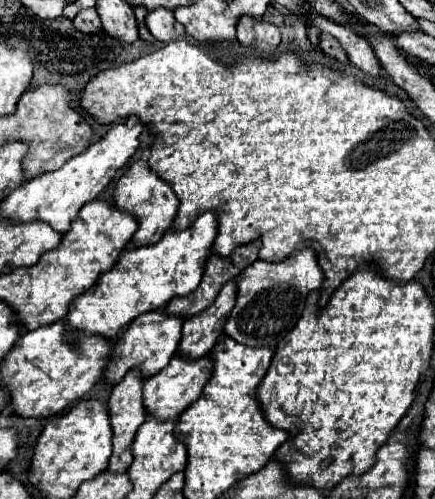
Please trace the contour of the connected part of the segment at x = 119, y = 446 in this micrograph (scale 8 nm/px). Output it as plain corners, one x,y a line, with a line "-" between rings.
131,368
131,372
127,372
123,380
113,386
113,392
107,404
109,404
109,416
111,416
111,428
113,428
113,456
109,460
109,470
125,472
133,460
129,446
133,444
137,428
147,420
147,410
143,404
143,376
139,368

